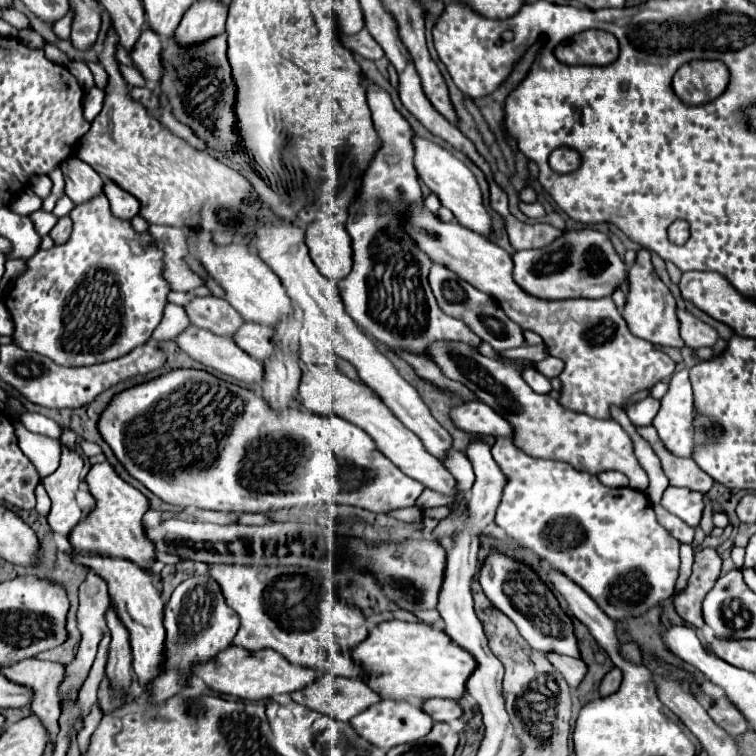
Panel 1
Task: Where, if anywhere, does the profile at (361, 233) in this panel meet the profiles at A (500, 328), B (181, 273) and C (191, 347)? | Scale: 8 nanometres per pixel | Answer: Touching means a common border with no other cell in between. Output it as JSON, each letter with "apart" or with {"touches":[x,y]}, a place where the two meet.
{"A":{"touches":[444,311]},"B":"apart","C":"apart"}

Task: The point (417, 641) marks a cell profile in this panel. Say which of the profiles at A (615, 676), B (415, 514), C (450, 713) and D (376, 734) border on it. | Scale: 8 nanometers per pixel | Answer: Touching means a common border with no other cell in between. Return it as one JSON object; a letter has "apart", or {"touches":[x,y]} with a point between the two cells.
{"A":"apart","B":"apart","C":{"touches":[442,698]},"D":{"touches":[405,699]}}

